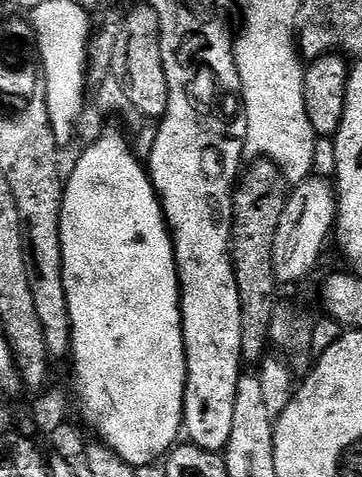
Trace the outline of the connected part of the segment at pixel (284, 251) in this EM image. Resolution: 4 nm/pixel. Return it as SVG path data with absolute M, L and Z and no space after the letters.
M309 179L301 181L288 194L288 202L284 204L282 219L276 228L274 235L274 247L272 248L272 270L277 282L292 285L295 281L300 281L303 277L308 277L316 269L316 264L320 261L320 256L324 253L324 244L328 241L328 236L333 236L334 226L338 221L338 193L327 180Z

